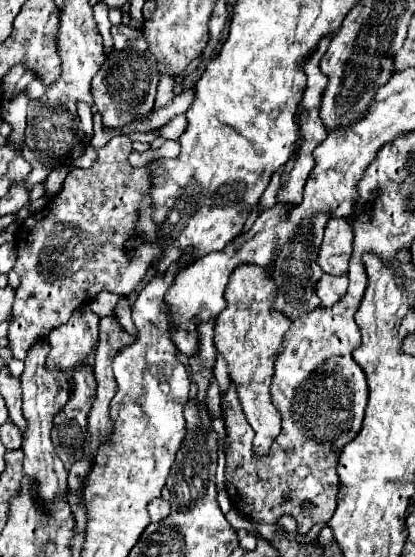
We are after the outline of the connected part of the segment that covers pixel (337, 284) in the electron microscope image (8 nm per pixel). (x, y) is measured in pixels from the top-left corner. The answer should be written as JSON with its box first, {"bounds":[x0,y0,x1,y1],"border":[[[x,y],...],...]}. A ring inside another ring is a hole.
{"bounds":[317,275,347,307],"border":[[[323,275],[317,283],[317,295],[321,299],[321,305],[329,307],[329,305],[335,305],[347,291],[347,275],[343,277],[333,277],[333,275]]]}

